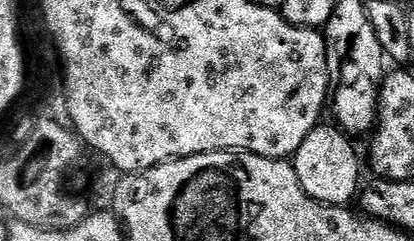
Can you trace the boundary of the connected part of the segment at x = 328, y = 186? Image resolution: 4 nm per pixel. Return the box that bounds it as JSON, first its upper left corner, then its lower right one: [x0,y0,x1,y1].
[292,125,360,205]

